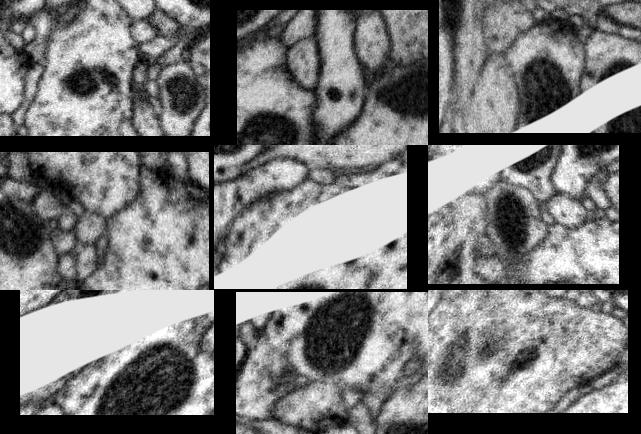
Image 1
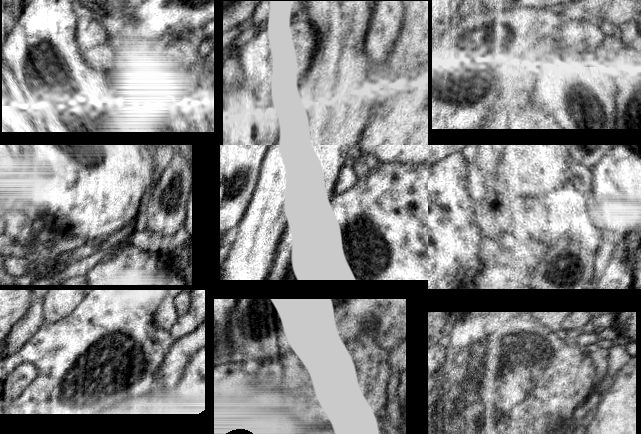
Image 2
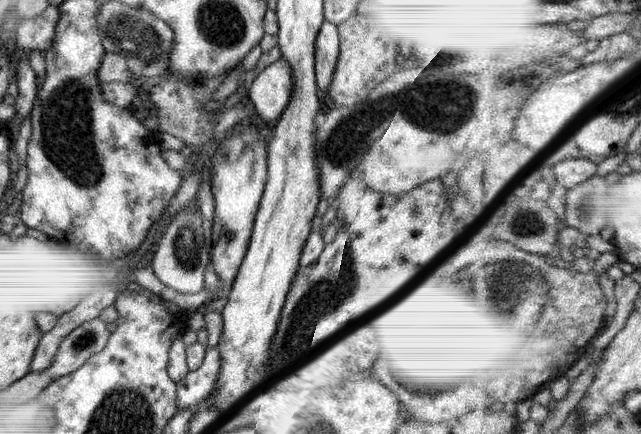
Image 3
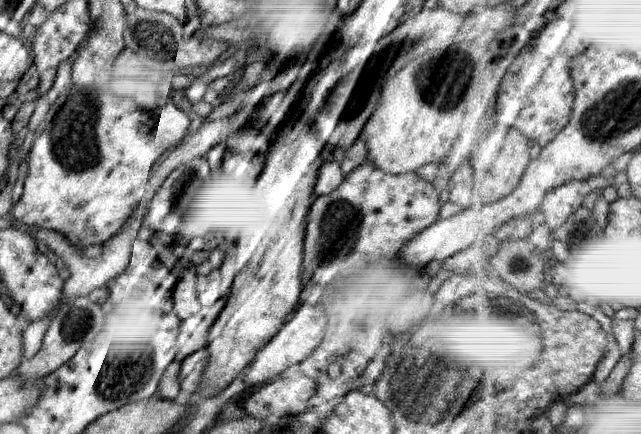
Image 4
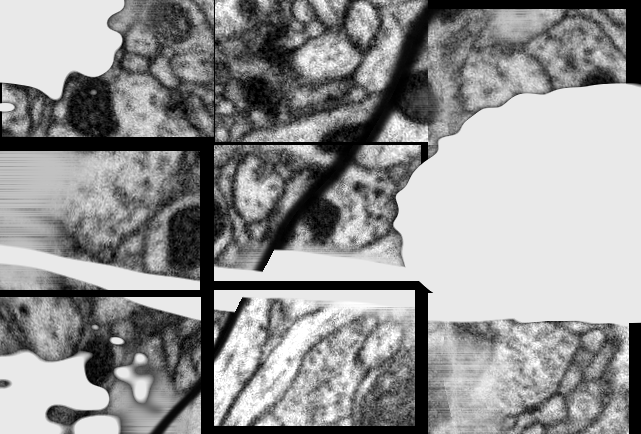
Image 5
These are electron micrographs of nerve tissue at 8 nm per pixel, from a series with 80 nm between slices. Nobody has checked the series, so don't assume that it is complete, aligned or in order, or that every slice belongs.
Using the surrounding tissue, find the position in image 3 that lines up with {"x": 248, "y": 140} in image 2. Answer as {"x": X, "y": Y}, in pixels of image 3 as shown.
{"x": 240, "y": 169}

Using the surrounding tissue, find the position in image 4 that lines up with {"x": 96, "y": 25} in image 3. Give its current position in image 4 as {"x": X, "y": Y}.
{"x": 117, "y": 21}

